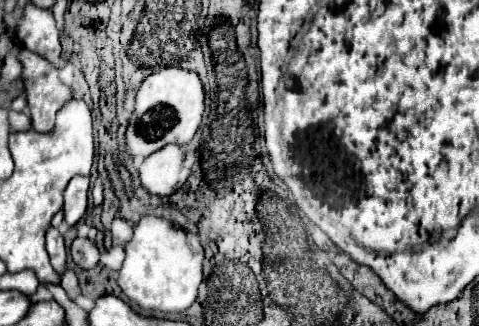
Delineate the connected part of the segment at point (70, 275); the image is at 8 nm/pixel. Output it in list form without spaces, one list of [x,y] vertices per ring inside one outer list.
[[[68,267],[62,276],[61,286],[64,290],[66,290],[72,301],[74,301],[81,294],[80,287],[78,287],[78,279],[74,272]]]

